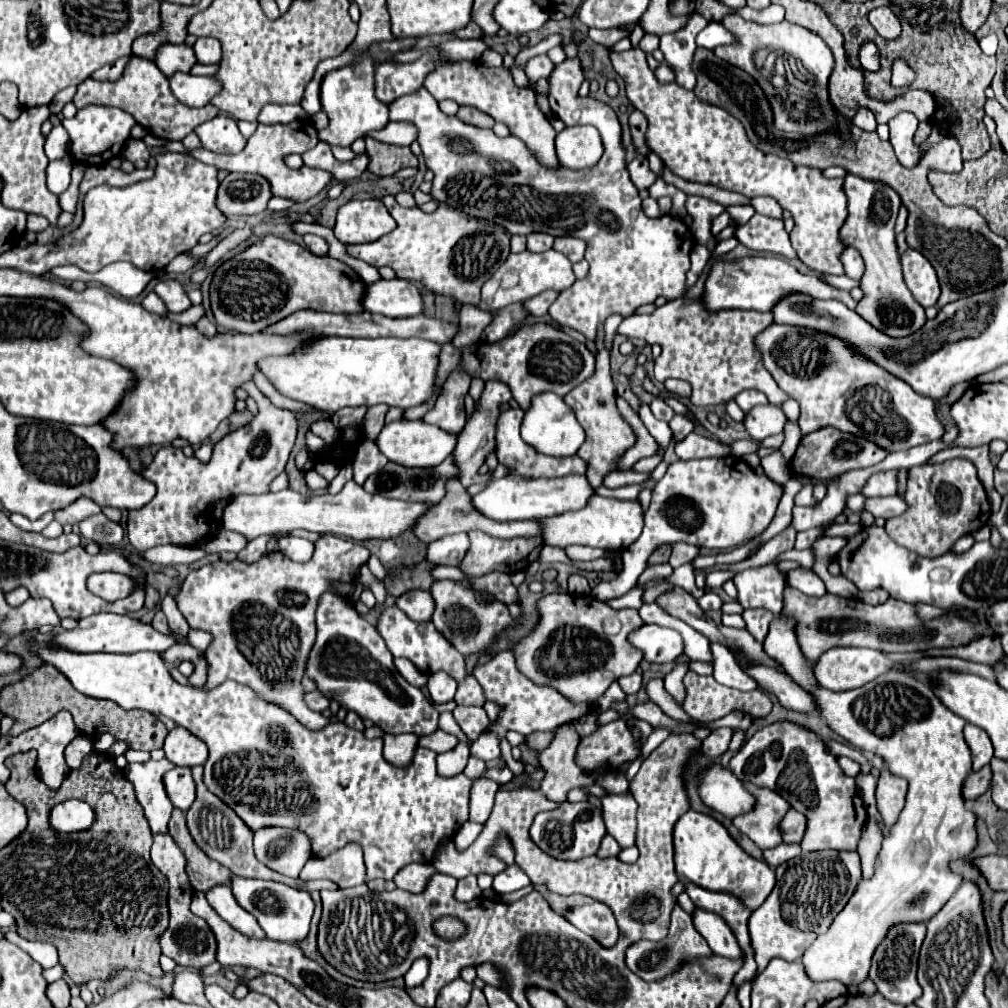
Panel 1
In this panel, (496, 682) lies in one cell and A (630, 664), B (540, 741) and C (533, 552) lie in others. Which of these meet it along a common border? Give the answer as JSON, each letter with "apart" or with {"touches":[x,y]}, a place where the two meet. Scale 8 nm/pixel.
{"A":{"touches":[546,684]},"B":{"touches":[539,731]},"C":"apart"}

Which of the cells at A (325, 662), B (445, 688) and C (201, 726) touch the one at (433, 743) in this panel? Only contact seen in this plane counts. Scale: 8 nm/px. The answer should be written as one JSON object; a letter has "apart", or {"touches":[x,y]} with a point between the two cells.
{"A":{"touches":[428,734]},"B":"apart","C":{"touches":[428,749]}}

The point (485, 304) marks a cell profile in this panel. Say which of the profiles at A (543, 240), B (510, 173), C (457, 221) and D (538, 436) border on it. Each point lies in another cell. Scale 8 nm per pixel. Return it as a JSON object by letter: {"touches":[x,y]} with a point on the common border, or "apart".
{"A":{"touches":[536,252]},"B":{"touches":[569,287]},"C":{"touches":[489,277]},"D":"apart"}

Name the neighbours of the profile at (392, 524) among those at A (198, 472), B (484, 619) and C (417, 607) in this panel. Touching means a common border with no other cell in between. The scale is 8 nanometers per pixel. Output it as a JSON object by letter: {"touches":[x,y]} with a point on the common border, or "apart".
{"A":{"touches":[238,496]},"B":"apart","C":"apart"}

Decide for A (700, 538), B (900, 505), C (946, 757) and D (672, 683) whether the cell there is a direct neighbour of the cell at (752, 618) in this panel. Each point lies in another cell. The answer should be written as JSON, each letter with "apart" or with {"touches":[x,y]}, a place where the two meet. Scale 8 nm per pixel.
{"A":"apart","B":"apart","C":{"touches":[768,629]},"D":"apart"}

